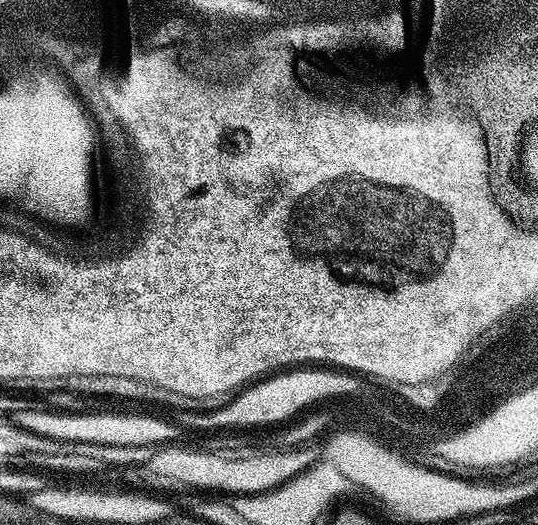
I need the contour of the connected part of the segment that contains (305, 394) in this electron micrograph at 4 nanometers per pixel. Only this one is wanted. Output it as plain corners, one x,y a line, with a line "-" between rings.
321,369
316,373
304,373
308,371
290,371
262,379
252,386
238,393
231,402
223,407
209,411
187,410
183,420
200,423
264,423
274,419
286,418
292,415
294,409
306,405
308,401
314,401
318,397
332,395
336,391
344,391
342,371
336,369

